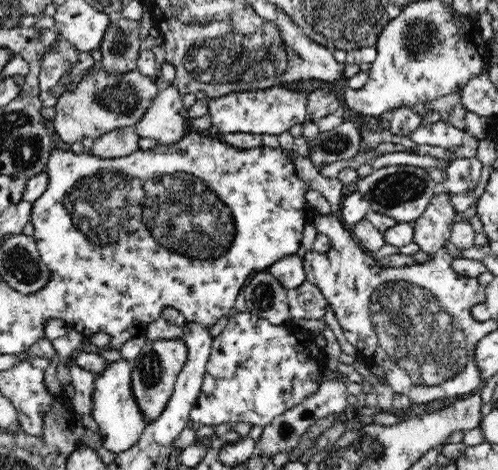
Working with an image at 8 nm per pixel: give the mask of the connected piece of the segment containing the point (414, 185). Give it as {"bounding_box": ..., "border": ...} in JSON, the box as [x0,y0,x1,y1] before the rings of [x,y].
{"bounding_box":[355,165,435,223],"border":[[[410,165],[373,169],[370,174],[358,176],[355,183],[357,191],[369,202],[374,212],[392,217],[399,223],[410,223],[420,218],[434,196],[435,182],[428,171]]]}

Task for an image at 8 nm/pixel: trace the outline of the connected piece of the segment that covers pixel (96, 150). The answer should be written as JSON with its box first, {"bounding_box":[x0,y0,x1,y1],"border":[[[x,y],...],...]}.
{"bounding_box":[90,127,139,158],"border":[[[133,127],[116,130],[94,139],[90,153],[100,158],[128,156],[138,149],[139,135]]]}

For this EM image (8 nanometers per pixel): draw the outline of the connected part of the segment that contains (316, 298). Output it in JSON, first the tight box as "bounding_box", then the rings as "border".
{"bounding_box":[287,281,327,319],"border":[[[304,281],[298,288],[287,290],[287,303],[294,319],[321,319],[326,312],[327,300],[314,284]]]}

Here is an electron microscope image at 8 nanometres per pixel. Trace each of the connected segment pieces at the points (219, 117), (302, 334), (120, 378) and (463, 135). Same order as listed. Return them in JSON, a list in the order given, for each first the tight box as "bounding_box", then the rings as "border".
[{"bounding_box":[208,85,308,135],"border":[[[274,85],[270,88],[255,89],[244,92],[226,93],[218,98],[208,99],[208,111],[212,125],[218,127],[220,134],[251,133],[254,135],[280,135],[289,131],[292,126],[305,122],[307,118],[308,93],[305,91],[290,90],[288,86]]]},{"bounding_box":[189,311,325,427],"border":[[[250,311],[239,312],[229,318],[226,327],[213,338],[211,353],[197,399],[189,412],[191,426],[218,426],[224,422],[247,422],[265,427],[283,412],[298,406],[321,386],[325,353],[316,344],[316,336],[308,331],[290,330],[274,325],[268,319]]]},{"bounding_box":[92,359,147,454],"border":[[[126,359],[107,362],[106,370],[100,372],[94,380],[92,416],[103,438],[102,447],[116,454],[132,448],[147,424],[147,419],[140,412],[132,394],[131,372],[132,363]]]},{"bounding_box":[409,121,479,159],"border":[[[444,121],[420,124],[409,137],[419,145],[428,144],[448,149],[460,159],[474,157],[479,140],[470,132],[457,130]]]}]

